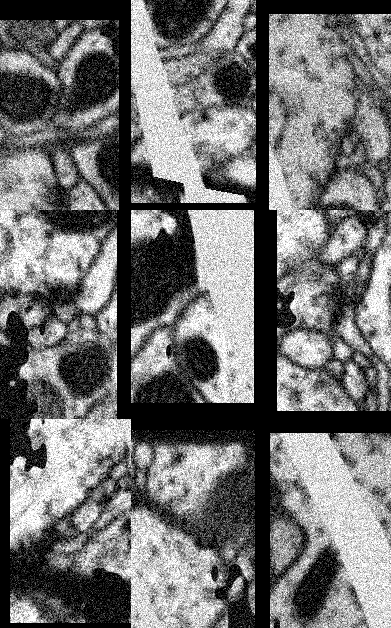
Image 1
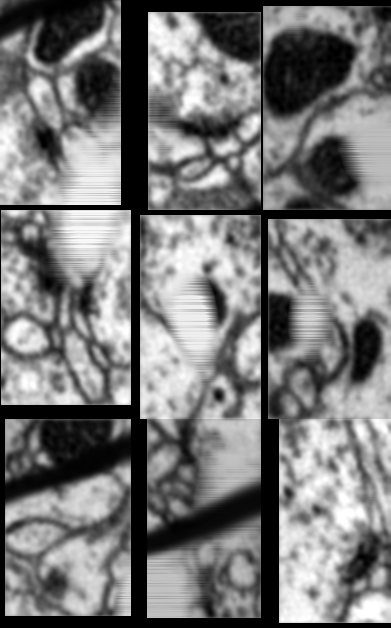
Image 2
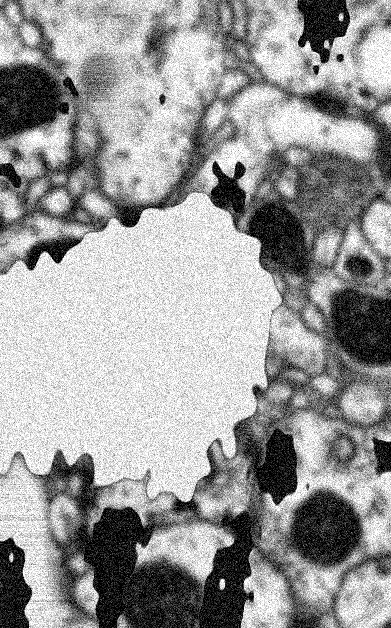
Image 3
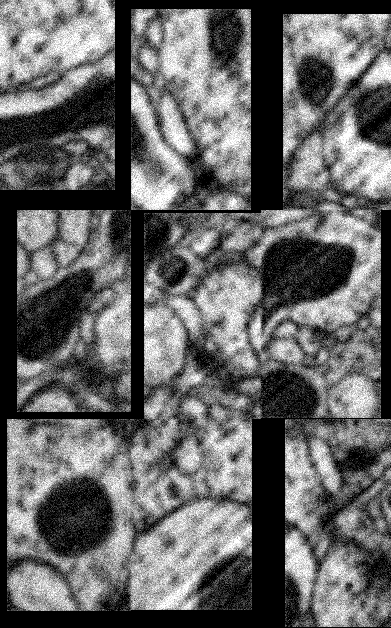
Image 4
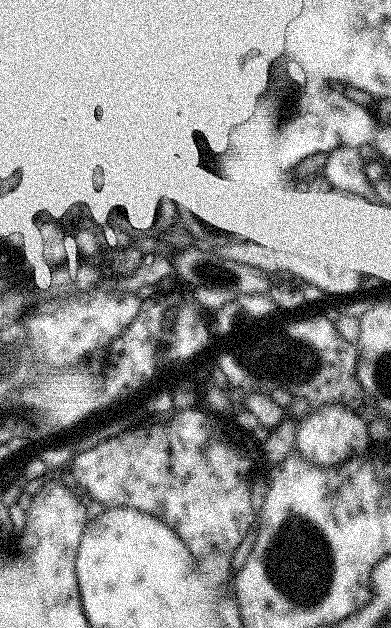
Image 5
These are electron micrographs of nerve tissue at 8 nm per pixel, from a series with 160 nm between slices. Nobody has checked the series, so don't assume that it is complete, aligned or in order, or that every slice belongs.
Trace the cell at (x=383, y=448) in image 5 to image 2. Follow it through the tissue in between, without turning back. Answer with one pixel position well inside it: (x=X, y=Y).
(x=207, y=265)

